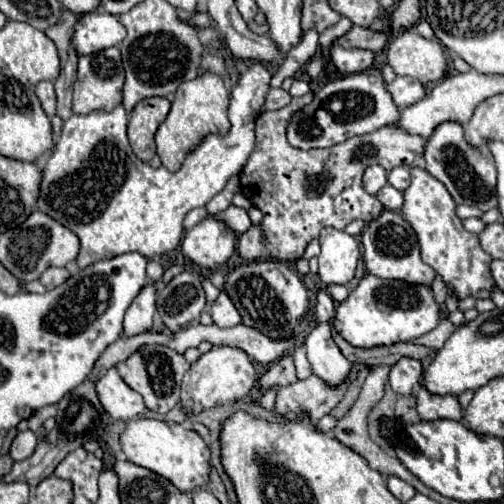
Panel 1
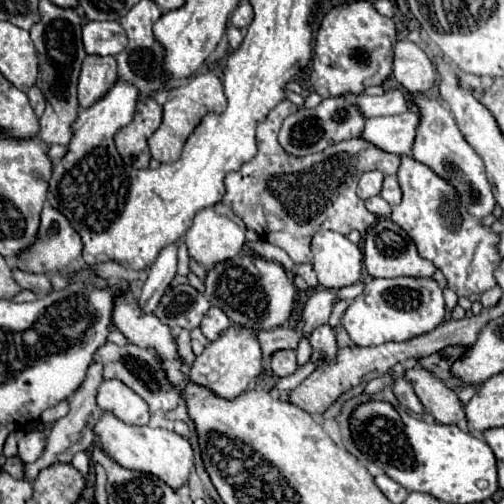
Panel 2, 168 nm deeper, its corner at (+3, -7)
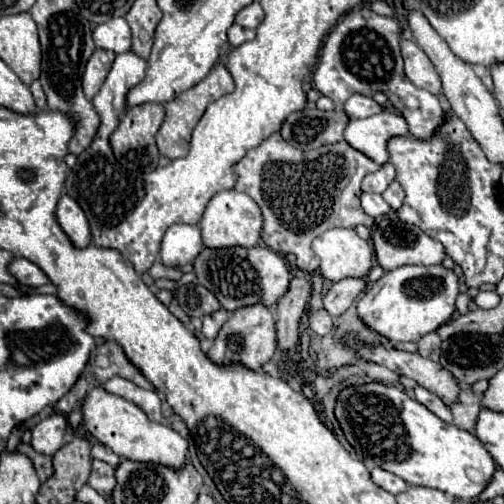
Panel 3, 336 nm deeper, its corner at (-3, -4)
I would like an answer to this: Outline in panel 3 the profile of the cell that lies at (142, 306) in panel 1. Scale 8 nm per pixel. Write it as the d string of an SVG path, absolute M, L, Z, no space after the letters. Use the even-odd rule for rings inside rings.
M173 224L161 242L161 262L171 268L177 264L193 262L193 258L201 252L201 232L199 226L189 224Z

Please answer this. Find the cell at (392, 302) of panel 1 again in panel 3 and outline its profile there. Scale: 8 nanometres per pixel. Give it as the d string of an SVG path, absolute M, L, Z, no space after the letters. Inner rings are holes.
M401 266L385 272L357 302L359 318L377 334L393 344L417 342L421 336L437 330L455 312L459 278L443 266Z

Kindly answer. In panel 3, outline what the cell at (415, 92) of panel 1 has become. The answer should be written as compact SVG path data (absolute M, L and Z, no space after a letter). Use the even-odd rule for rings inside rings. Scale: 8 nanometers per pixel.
M353 94L347 102L345 102L345 112L351 118L367 118L373 114L379 114L383 110L381 104L377 104L373 98L363 96L363 94Z

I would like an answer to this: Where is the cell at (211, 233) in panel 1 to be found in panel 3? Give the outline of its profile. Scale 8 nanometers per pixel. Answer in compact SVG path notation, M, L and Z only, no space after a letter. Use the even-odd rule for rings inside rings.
M225 190L215 194L209 200L205 214L199 222L199 228L201 228L201 238L205 248L231 248L231 246L251 248L251 246L257 246L261 238L259 236L261 224L263 224L261 210L255 204L255 200L251 200L251 196L243 192L235 192L235 190Z

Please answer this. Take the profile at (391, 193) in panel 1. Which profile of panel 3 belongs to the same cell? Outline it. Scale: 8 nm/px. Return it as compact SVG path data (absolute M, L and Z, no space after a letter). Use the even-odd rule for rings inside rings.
M363 194L361 196L361 206L373 218L381 218L391 210L391 206L383 200L381 194Z

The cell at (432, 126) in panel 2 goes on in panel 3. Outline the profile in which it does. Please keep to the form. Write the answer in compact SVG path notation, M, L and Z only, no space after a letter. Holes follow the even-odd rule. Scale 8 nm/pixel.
M369 8L351 10L329 32L313 74L313 86L321 94L329 96L337 106L343 106L353 96L353 92L363 96L385 92L393 106L407 118L411 136L417 140L431 140L445 120L445 110L435 94L417 88L407 80L403 72L403 58L399 54L399 38L401 28L395 18L379 16Z

